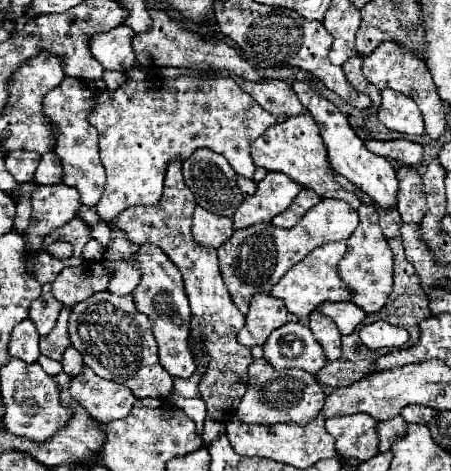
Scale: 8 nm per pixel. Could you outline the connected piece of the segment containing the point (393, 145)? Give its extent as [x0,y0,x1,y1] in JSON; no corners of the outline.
[365,140,423,166]

